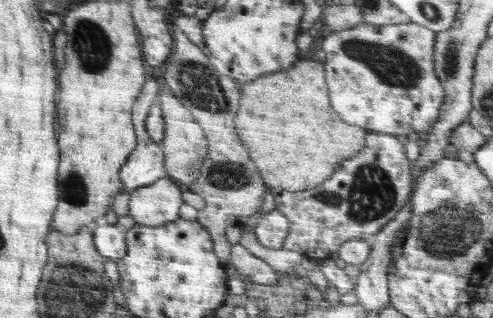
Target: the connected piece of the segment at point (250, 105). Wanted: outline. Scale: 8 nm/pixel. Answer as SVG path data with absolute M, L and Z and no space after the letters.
M311 58L297 61L294 68L286 72L262 76L262 80L242 86L238 132L242 132L246 148L254 152L254 164L258 164L262 180L266 180L271 188L279 187L290 192L322 184L342 160L352 159L365 148L368 134L364 128L342 122L330 108L324 68L322 63Z

